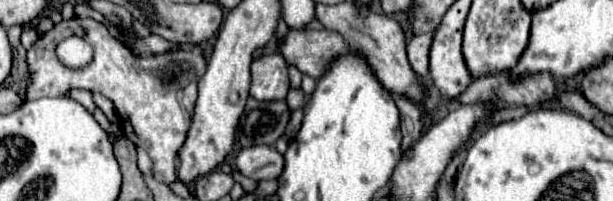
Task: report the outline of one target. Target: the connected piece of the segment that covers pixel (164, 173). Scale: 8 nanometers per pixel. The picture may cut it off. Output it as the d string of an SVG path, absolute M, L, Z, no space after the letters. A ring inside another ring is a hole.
M92 18L62 20L54 30L44 34L32 50L28 50L28 66L32 80L26 90L26 100L42 96L62 96L70 88L100 92L110 98L118 110L124 133L134 144L146 148L154 162L154 178L170 184L176 180L176 156L188 134L190 122L190 82L198 82L206 72L206 56L202 44L176 48L162 54L134 54L122 40L112 36L108 28ZM70 36L84 38L94 48L94 58L86 68L68 68L56 56L56 46Z

